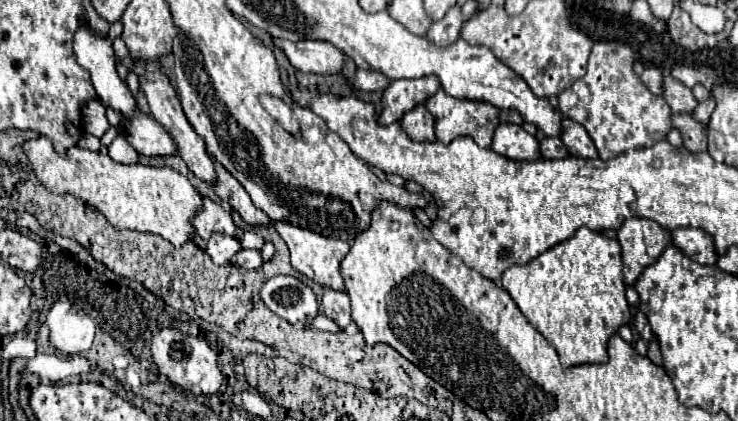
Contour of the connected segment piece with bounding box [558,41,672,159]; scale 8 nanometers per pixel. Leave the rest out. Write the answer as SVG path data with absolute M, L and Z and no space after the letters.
M598 41L592 47L586 75L558 95L560 111L586 127L592 137L600 159L612 159L632 149L652 147L664 141L664 135L672 129L672 111L664 97L652 95L632 71L634 53L620 41Z

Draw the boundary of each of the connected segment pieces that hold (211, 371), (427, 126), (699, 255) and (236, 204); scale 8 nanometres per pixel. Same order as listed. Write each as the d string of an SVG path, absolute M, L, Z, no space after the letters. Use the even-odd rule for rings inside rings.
M162 329L150 345L150 353L154 363L158 365L158 371L168 377L170 383L178 385L184 391L190 391L192 395L212 395L222 385L222 373L216 361L216 353L210 349L210 345L192 335L184 335L178 329Z
M418 105L412 111L404 113L404 117L400 119L400 127L412 141L418 141L418 143L422 143L422 141L428 141L428 143L436 141L434 119L426 111L424 105Z
M674 229L670 231L672 235L672 245L678 247L682 253L690 255L696 263L716 263L716 251L714 251L714 241L710 235L702 229Z
M214 161L214 167L218 171L218 183L214 185L214 191L218 193L220 199L224 199L234 211L240 213L240 217L254 227L268 227L272 221L270 217L262 211L256 209L250 195L246 193L246 189L220 165Z

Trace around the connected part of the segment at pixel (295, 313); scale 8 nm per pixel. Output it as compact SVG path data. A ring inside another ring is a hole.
M278 275L264 283L262 301L288 323L310 325L316 315L320 315L320 305L316 301L310 285L298 277Z

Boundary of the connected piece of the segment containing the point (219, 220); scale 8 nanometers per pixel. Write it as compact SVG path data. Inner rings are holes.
M202 197L202 211L190 219L190 225L194 227L194 243L200 249L206 247L206 239L210 239L212 231L222 231L224 235L236 235L236 225L230 213L208 197Z

